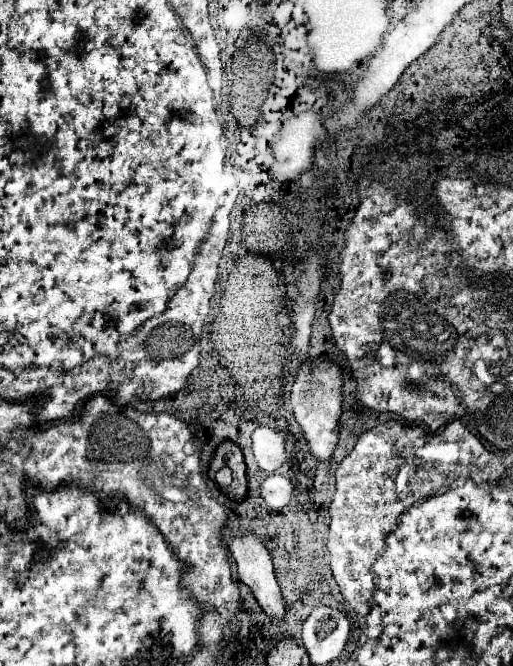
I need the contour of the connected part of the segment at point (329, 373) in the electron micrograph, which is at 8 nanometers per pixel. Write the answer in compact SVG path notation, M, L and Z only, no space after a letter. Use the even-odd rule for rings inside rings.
M314 359L312 367L302 367L292 389L292 409L296 423L302 427L304 439L308 441L310 453L316 461L328 463L332 451L338 443L338 419L342 415L342 395L340 395L340 369L326 359Z

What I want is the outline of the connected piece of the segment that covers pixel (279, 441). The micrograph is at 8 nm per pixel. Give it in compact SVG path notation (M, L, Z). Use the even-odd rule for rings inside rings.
M258 427L252 433L252 451L258 467L264 473L274 473L278 467L284 465L284 435L280 431Z

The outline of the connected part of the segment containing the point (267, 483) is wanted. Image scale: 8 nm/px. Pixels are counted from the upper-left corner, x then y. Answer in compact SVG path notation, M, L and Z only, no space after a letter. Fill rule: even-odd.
M270 475L262 481L260 485L260 497L266 501L268 507L272 509L282 509L284 505L290 503L292 497L292 483L284 475Z

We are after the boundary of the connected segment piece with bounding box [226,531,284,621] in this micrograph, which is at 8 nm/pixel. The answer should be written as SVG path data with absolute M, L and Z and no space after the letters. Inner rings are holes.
M244 531L242 535L230 535L226 539L226 545L228 545L228 551L232 553L234 561L236 561L236 567L238 567L238 575L240 575L240 581L246 583L256 601L260 603L260 607L266 611L266 615L270 615L272 619L276 621L282 621L284 617L284 599L282 599L282 593L280 593L280 587L276 583L276 577L274 577L274 569L272 569L272 557L266 549L266 545L262 543L262 539L258 535L254 535L252 531Z

